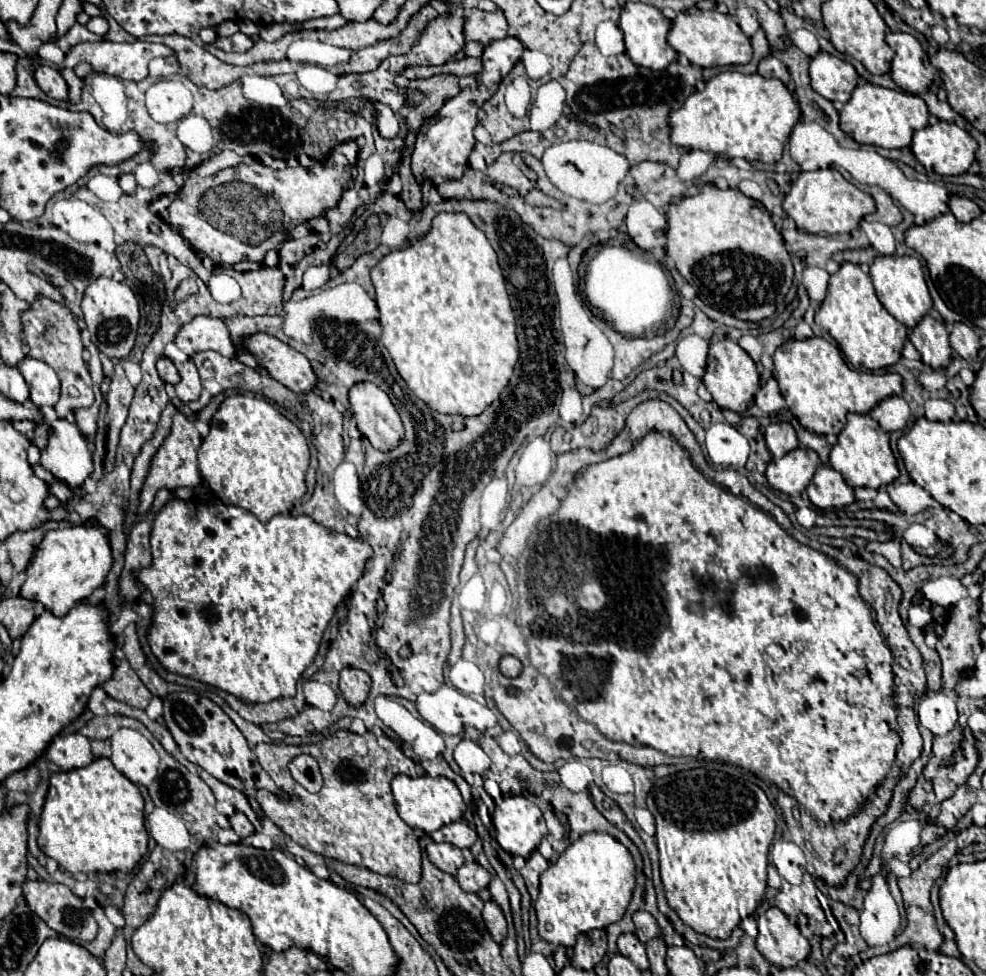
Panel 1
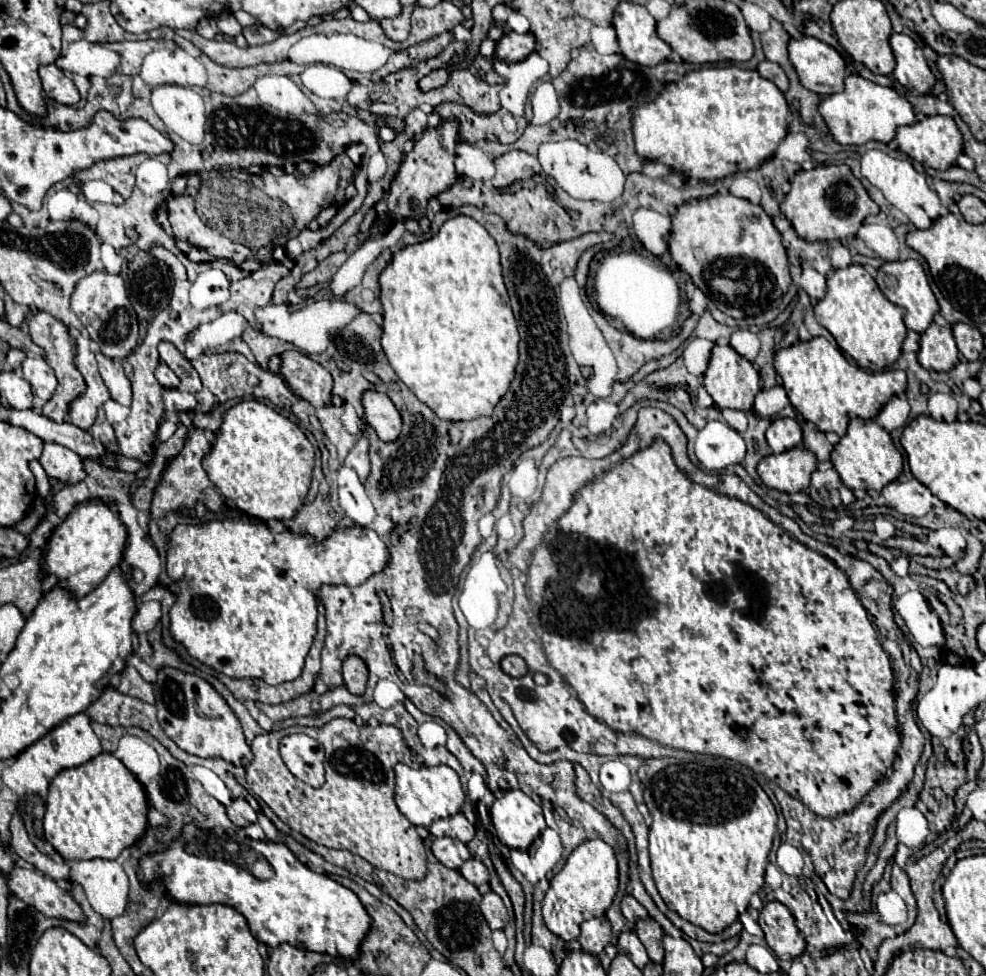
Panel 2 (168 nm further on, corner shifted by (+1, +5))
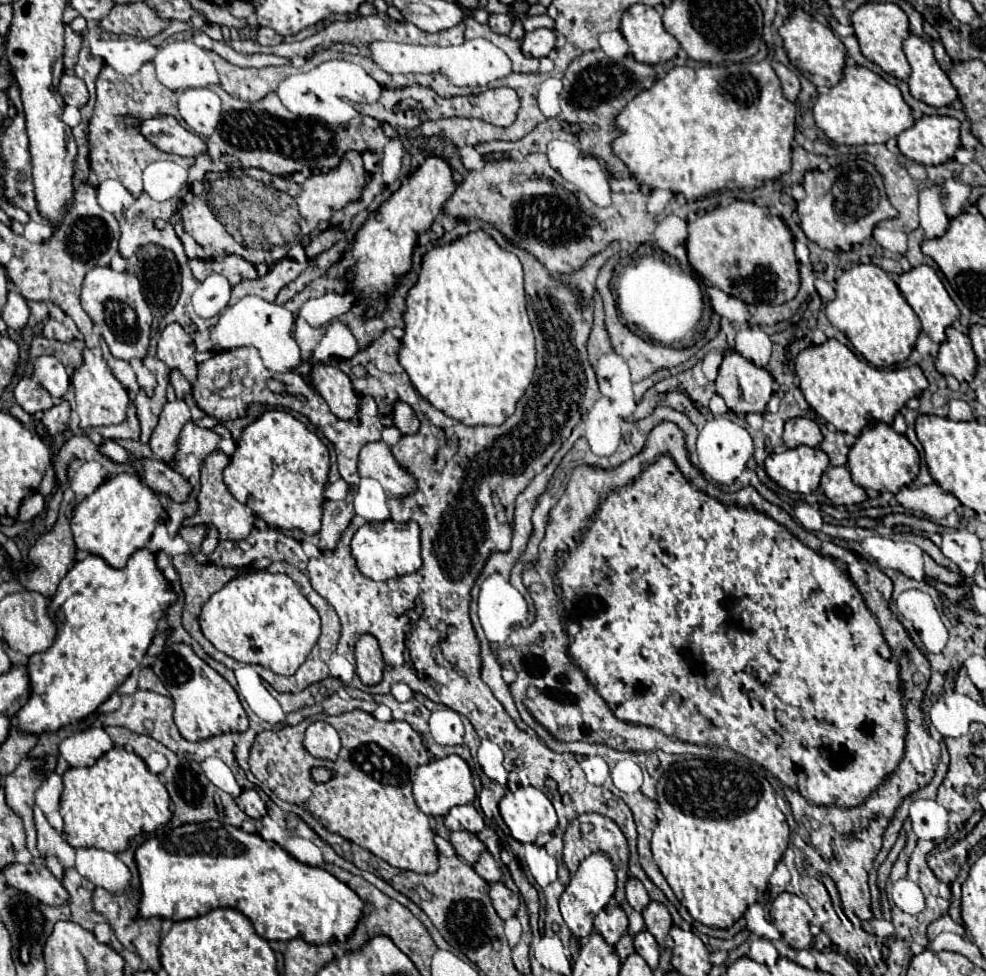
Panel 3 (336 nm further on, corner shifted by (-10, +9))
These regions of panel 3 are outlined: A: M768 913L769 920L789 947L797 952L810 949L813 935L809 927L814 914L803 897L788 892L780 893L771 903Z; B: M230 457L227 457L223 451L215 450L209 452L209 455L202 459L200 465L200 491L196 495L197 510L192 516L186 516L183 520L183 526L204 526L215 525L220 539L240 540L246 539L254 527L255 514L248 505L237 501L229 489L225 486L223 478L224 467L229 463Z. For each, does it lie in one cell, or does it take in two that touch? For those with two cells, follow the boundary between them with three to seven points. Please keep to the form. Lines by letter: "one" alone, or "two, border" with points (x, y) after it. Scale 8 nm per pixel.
A: one
B: one

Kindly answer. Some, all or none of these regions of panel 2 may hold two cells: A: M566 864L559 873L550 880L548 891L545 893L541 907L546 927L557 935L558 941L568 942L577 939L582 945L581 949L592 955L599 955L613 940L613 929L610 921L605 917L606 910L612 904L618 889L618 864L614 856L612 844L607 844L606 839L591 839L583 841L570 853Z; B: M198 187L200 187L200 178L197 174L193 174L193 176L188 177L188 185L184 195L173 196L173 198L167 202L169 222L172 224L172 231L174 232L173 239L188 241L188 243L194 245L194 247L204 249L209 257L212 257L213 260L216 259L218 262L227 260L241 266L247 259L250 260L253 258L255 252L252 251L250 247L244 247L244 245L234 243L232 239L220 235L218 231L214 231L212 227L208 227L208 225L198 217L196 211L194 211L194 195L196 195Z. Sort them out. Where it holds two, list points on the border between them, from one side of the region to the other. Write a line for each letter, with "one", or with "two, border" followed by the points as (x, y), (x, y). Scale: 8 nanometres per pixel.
A: two, border (604, 916), (596, 916), (584, 920), (579, 925), (580, 932), (577, 938)
B: one

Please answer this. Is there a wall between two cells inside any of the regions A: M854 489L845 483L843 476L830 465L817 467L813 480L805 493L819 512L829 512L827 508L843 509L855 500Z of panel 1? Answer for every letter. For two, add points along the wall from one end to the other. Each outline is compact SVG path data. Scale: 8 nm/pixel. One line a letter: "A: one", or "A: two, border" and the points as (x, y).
A: one

